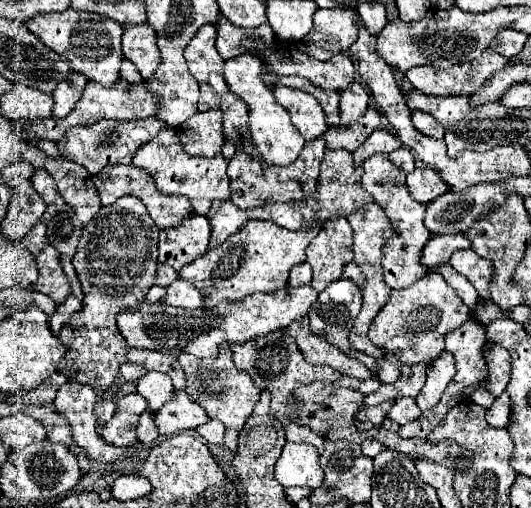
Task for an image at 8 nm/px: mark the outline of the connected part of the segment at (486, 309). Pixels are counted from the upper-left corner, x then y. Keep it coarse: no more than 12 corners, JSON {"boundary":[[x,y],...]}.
{"boundary":[[483,298],[475,306],[481,324],[503,318],[503,310]]}

